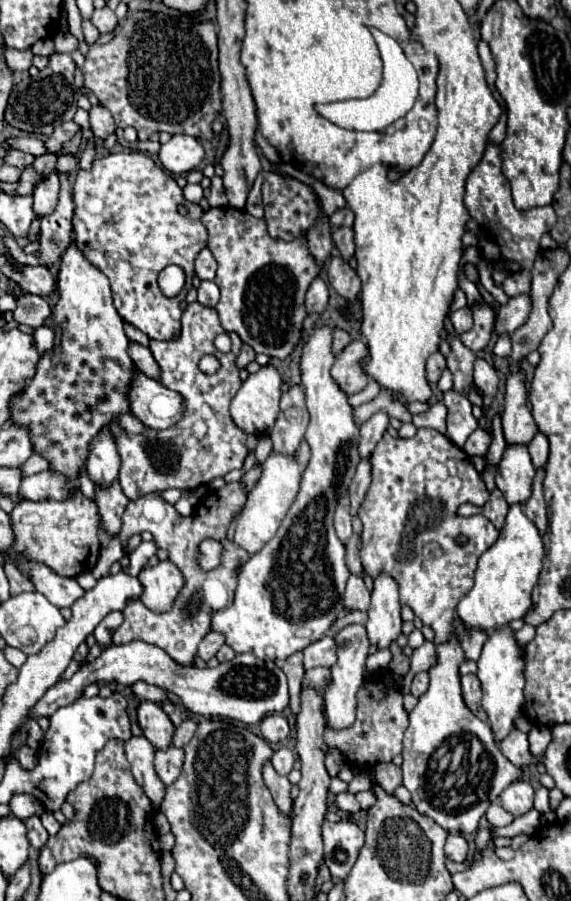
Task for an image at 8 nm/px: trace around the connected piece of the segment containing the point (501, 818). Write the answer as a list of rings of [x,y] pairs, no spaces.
[[[493,802],[487,812],[485,812],[485,818],[491,826],[509,826],[513,822],[513,816],[499,804],[499,802]]]

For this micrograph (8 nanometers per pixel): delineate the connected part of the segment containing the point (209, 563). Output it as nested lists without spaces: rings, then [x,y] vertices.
[[[215,540],[201,542],[201,546],[199,546],[199,562],[201,562],[201,568],[211,570],[211,568],[219,566],[221,552],[223,552],[223,548],[221,548],[219,542],[215,542]]]

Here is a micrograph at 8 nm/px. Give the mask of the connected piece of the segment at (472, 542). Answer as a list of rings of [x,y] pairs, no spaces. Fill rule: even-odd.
[[[419,428],[417,434],[409,440],[393,438],[391,434],[383,434],[383,440],[373,450],[373,482],[371,488],[359,508],[359,518],[363,520],[363,548],[361,548],[361,562],[369,576],[379,576],[381,572],[391,574],[399,582],[399,596],[401,604],[407,604],[417,618],[423,620],[423,624],[431,626],[435,630],[435,644],[447,642],[451,636],[451,622],[455,618],[455,606],[459,600],[471,590],[473,586],[473,574],[477,568],[479,556],[495,544],[499,538],[499,530],[483,516],[475,514],[469,518],[457,516],[455,510],[471,502],[475,506],[485,506],[489,500],[489,492],[485,488],[485,482],[481,474],[475,470],[471,458],[455,446],[445,434],[433,430],[433,428]],[[459,534],[465,534],[469,542],[465,546],[459,546],[455,538]],[[429,542],[437,542],[441,546],[441,556],[427,558],[423,554],[423,548]]]

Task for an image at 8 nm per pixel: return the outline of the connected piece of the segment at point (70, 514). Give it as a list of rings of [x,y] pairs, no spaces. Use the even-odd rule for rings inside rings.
[[[81,490],[65,502],[31,502],[23,500],[15,504],[11,512],[11,524],[15,530],[15,550],[25,552],[27,558],[47,564],[59,576],[77,576],[93,570],[99,558],[99,536],[97,536],[97,504],[87,500]]]

